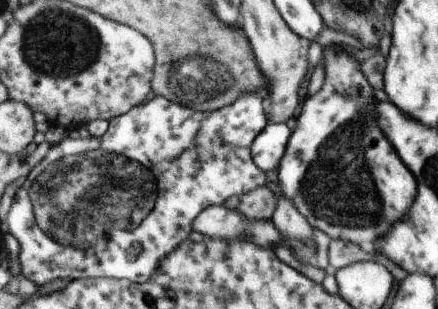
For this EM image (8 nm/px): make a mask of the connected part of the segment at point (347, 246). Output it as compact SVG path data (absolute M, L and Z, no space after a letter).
M337 239L331 241L328 251L329 268L330 271L334 272L351 263L357 263L357 261L377 261L383 263L395 277L395 281L403 281L407 277L407 273L393 264L387 257L377 252L372 252L369 248L359 247L359 245L353 245L353 243L347 243L343 239Z

